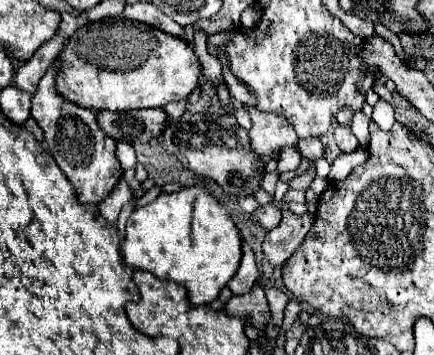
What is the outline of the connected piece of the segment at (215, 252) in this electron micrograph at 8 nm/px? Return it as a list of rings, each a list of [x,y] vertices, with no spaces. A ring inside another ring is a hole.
[[[182,188],[178,192],[160,194],[148,206],[134,210],[126,222],[126,240],[122,242],[122,258],[134,270],[148,270],[158,278],[172,280],[186,288],[188,302],[202,306],[218,298],[220,290],[236,274],[242,260],[242,236],[226,208],[204,188]]]

